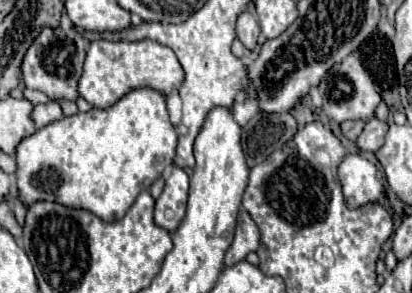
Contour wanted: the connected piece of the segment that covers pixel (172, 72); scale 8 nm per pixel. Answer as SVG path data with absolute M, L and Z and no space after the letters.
M97 39L91 43L79 83L79 95L89 101L93 107L107 109L117 103L123 95L133 89L149 87L159 91L161 95L169 97L173 89L179 89L185 81L185 73L181 63L177 61L175 53L159 43L153 41L135 41L135 43L111 43L105 39Z

